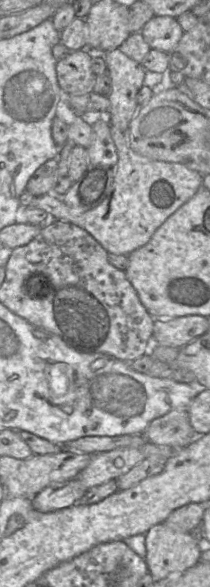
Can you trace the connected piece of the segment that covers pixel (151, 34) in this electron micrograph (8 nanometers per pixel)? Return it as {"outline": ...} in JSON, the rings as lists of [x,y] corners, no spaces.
{"outline":[[[154,16],[140,32],[152,49],[167,53],[177,46],[184,34],[177,18],[171,16]]]}

